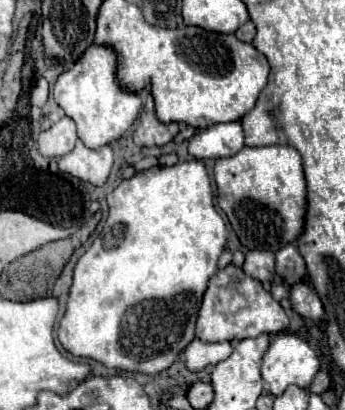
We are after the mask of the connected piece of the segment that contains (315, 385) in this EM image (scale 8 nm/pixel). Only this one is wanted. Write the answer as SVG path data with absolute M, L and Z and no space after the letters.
M319 370L317 376L315 376L315 380L311 382L309 390L315 392L315 394L321 394L321 392L325 392L327 388L329 388L329 374L327 374L325 370Z

